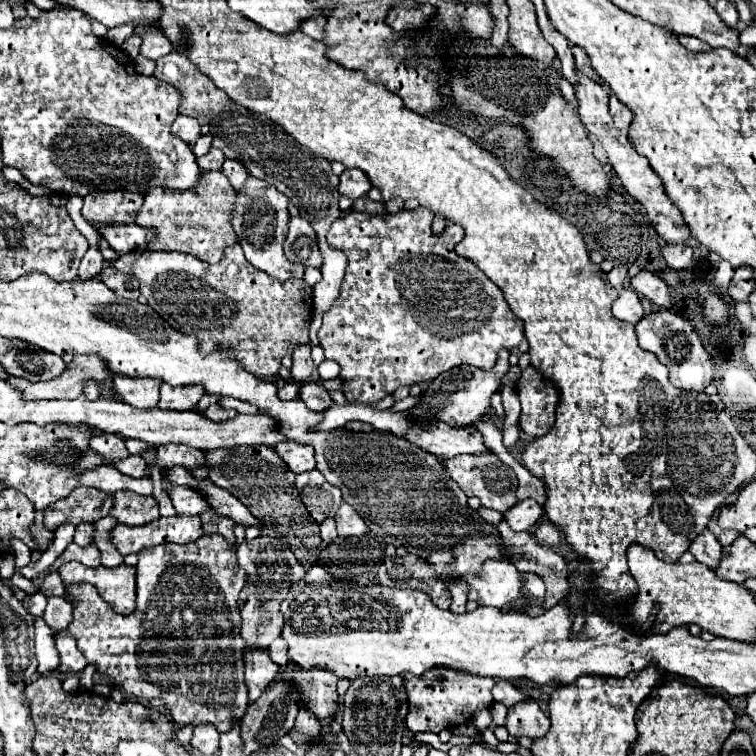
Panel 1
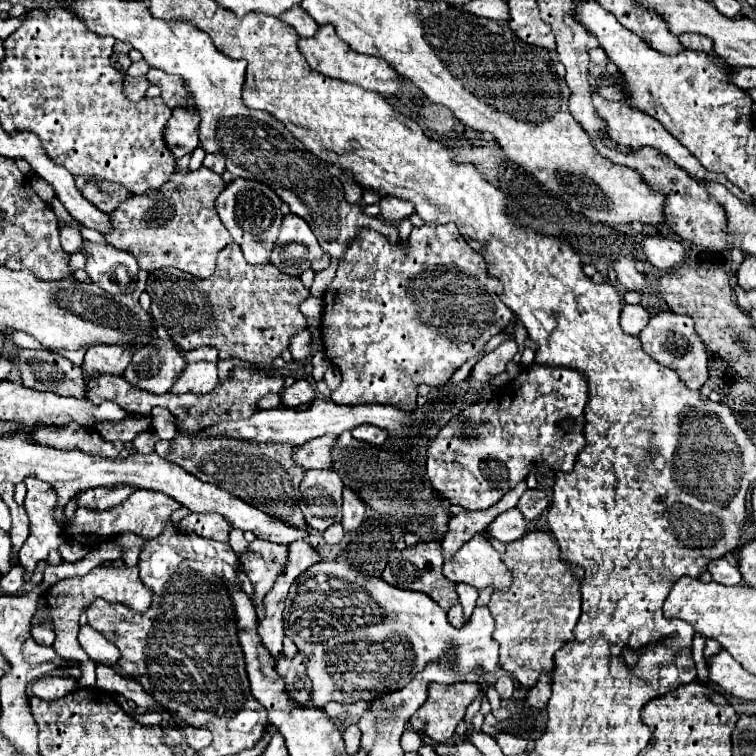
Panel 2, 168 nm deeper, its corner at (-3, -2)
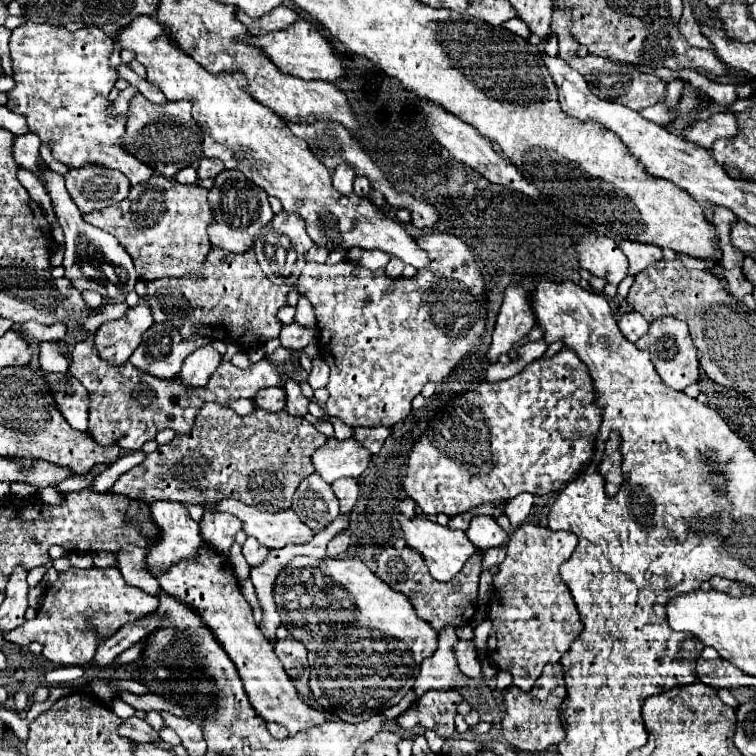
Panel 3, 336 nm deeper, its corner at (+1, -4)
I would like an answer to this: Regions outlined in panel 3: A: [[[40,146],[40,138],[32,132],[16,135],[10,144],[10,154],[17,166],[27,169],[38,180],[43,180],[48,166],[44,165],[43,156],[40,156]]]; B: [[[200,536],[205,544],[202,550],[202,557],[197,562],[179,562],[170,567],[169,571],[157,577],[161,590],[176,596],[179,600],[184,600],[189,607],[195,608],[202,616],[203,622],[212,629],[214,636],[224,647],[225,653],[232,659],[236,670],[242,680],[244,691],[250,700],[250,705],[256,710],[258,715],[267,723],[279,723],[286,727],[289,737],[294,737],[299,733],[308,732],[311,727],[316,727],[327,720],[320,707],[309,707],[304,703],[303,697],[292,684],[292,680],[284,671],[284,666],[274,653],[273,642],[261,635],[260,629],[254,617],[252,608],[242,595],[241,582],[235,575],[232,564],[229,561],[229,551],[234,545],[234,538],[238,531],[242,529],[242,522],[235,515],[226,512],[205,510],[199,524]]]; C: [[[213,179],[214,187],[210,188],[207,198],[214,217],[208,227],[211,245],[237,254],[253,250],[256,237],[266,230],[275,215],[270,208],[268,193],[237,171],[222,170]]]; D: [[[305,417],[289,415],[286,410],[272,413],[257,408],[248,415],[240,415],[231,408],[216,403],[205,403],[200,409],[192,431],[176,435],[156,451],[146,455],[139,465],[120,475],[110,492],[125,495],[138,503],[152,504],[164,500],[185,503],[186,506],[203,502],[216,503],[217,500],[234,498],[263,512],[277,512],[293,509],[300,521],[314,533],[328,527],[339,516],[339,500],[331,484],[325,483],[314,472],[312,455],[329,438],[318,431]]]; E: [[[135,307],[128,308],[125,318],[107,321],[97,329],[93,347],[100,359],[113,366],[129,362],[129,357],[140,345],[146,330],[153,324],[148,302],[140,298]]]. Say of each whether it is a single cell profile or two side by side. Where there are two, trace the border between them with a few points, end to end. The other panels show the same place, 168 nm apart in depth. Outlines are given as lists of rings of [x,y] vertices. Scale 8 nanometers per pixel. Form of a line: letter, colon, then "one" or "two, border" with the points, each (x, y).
A: one
B: two, border (205, 544), (216, 553), (227, 557)
C: one
D: two, border (315, 472), (310, 473), (297, 485), (291, 501), (291, 507)
E: one

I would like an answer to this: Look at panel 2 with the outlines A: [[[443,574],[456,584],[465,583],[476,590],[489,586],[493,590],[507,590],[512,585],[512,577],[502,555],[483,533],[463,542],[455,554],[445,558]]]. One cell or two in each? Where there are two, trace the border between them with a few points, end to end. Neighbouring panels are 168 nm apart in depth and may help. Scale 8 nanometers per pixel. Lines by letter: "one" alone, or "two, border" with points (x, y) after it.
A: one

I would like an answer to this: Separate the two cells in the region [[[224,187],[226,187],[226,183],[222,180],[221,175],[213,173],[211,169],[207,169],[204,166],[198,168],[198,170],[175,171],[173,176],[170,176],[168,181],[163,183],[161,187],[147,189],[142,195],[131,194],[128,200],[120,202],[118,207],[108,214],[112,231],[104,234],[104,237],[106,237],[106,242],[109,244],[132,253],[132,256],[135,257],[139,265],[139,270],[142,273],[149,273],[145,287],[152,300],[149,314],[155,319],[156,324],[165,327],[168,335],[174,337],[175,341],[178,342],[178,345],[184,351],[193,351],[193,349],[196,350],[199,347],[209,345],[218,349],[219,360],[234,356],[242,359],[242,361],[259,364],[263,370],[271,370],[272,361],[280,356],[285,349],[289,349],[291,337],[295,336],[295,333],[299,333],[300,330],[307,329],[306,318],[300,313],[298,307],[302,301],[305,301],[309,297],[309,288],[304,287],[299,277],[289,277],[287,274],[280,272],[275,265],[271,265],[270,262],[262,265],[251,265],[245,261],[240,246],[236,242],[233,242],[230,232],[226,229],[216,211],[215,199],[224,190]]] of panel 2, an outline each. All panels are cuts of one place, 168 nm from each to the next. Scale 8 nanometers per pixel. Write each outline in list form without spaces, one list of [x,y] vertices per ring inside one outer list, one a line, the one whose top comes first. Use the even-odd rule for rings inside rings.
[[[204,166],[198,170],[175,171],[161,187],[147,189],[142,195],[131,194],[128,200],[120,202],[118,207],[108,214],[112,231],[104,234],[106,242],[132,253],[142,273],[173,268],[199,279],[211,277],[217,265],[218,255],[233,242],[215,206],[216,196],[224,190],[224,187],[226,183],[221,175],[213,173]]]
[[[236,242],[227,245],[216,262],[214,274],[206,279],[199,279],[173,268],[149,273],[145,287],[152,300],[149,314],[156,324],[165,327],[168,335],[174,337],[184,351],[209,345],[218,349],[219,360],[234,356],[242,361],[259,364],[263,370],[271,370],[272,361],[285,349],[289,349],[291,337],[300,330],[307,329],[306,318],[298,307],[309,297],[309,288],[304,287],[299,277],[289,277],[270,262],[262,265],[249,264]]]

